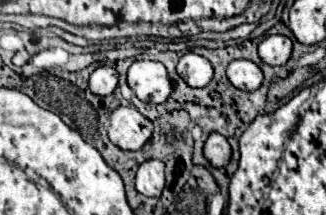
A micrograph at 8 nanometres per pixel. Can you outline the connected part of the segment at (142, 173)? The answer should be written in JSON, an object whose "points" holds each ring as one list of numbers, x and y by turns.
{"points":[[142,162,136,172,136,190,144,196,160,196,164,190,164,162]]}

